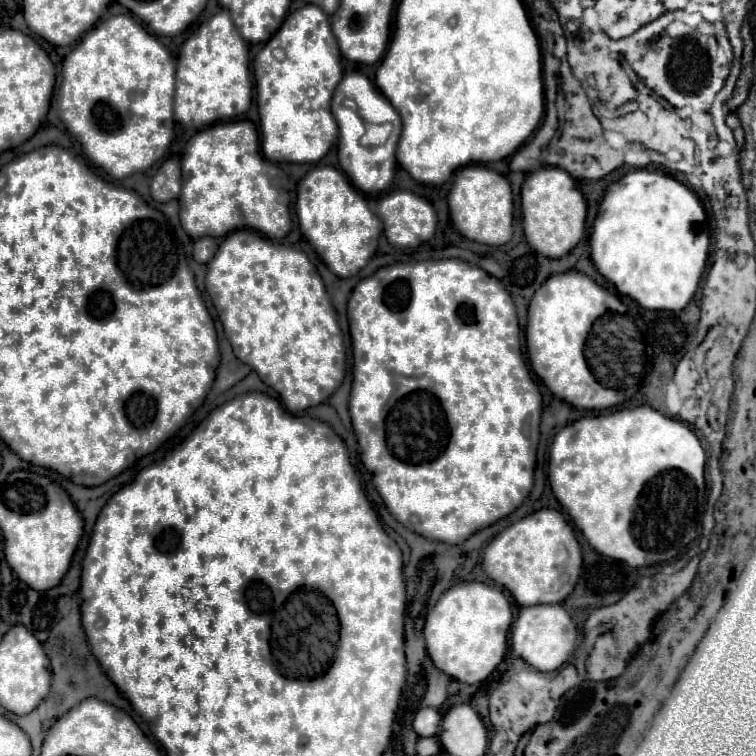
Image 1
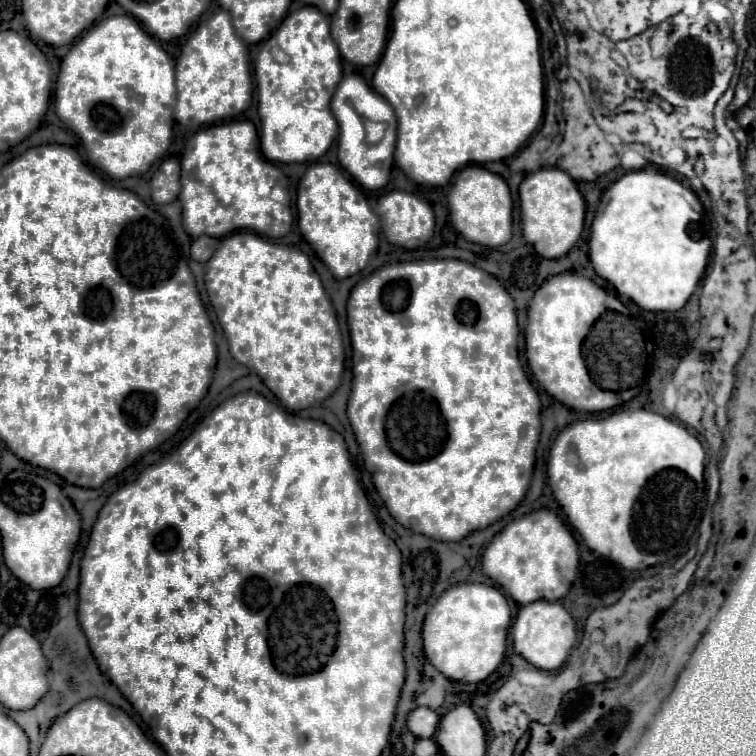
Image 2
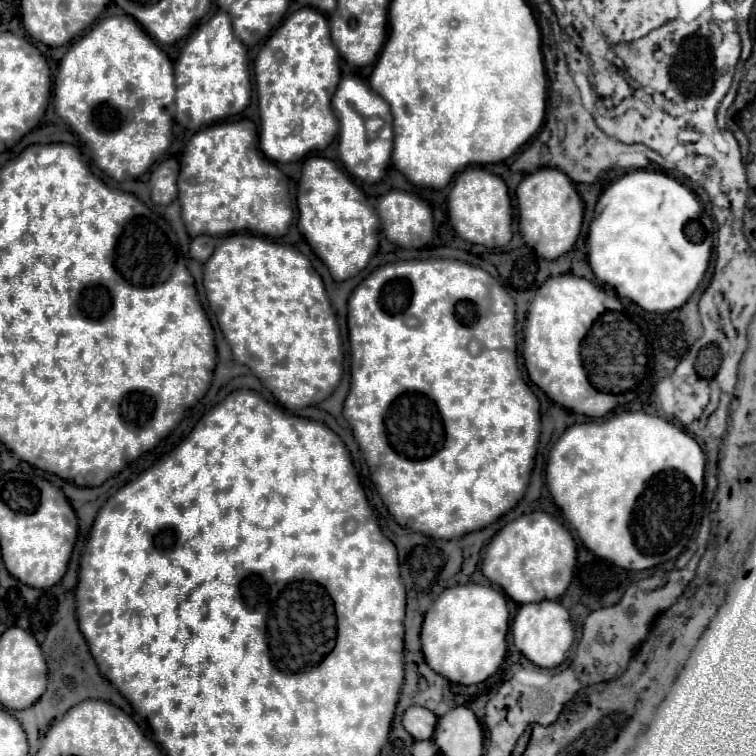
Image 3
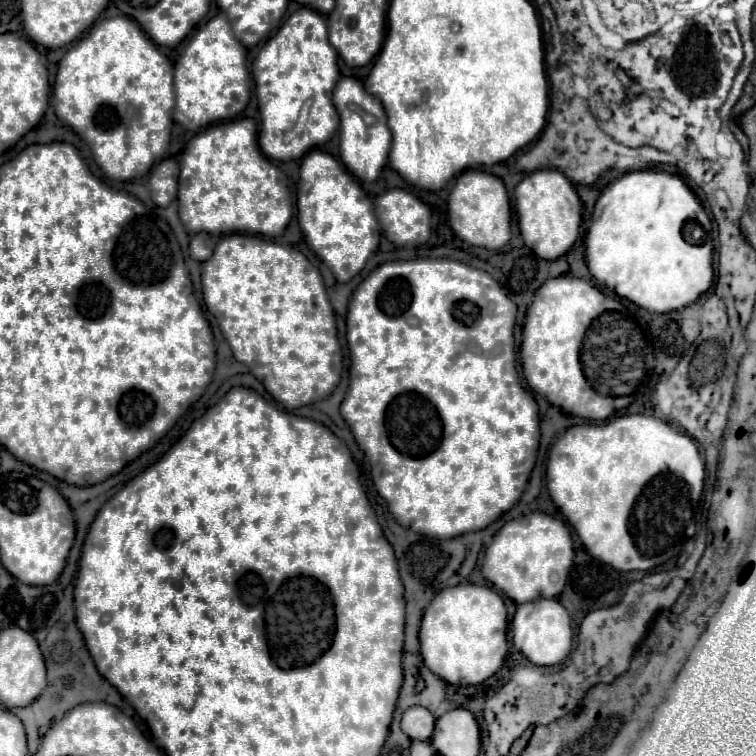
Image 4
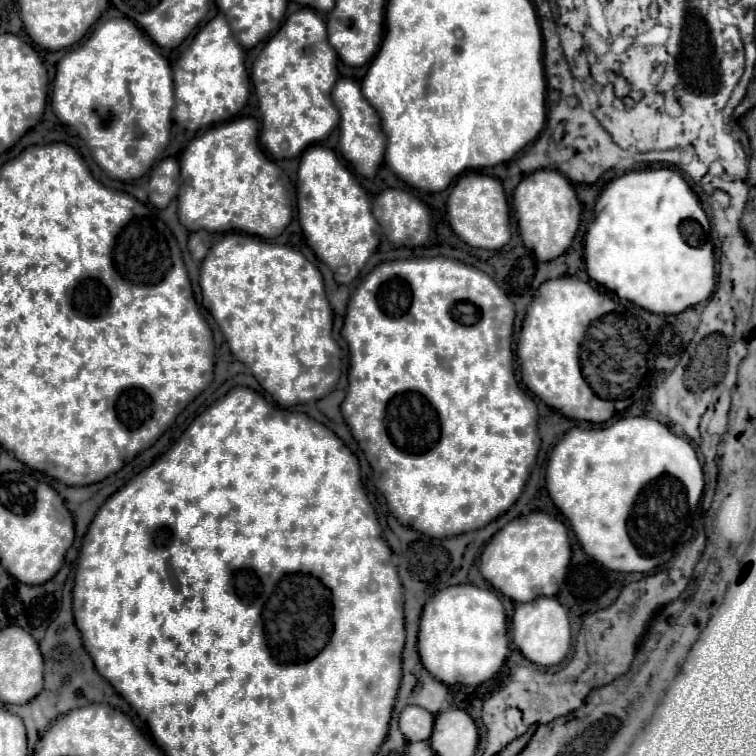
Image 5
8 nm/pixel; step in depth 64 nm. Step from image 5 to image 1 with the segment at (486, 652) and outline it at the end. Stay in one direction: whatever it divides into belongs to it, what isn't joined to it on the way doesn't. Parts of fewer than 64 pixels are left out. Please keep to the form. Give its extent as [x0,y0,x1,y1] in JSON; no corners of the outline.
[424,582,513,684]

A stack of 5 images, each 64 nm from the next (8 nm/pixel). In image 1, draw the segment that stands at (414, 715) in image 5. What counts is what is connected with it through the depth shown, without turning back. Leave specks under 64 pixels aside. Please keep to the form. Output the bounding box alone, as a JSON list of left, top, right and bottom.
[412,708,440,736]

